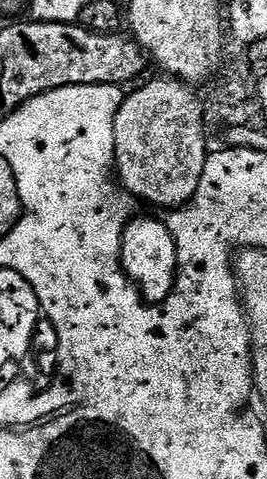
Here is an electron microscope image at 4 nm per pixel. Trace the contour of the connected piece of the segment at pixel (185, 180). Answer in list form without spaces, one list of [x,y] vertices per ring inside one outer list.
[[[161,78],[143,82],[139,91],[123,98],[114,118],[114,163],[122,190],[135,200],[177,209],[185,207],[200,189],[208,154],[208,126],[197,90],[181,79]]]

